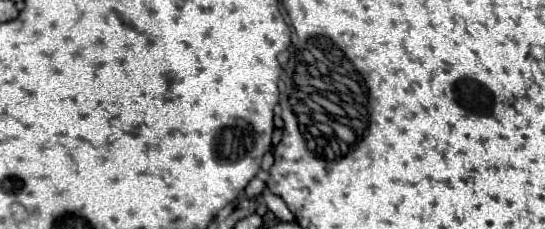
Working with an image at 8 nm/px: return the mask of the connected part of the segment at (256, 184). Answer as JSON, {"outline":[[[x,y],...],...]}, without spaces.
{"outline":[[[253,178],[251,182],[249,182],[249,186],[245,188],[245,200],[253,200],[253,198],[257,198],[259,194],[263,194],[267,190],[267,184],[261,180],[261,178]]]}

